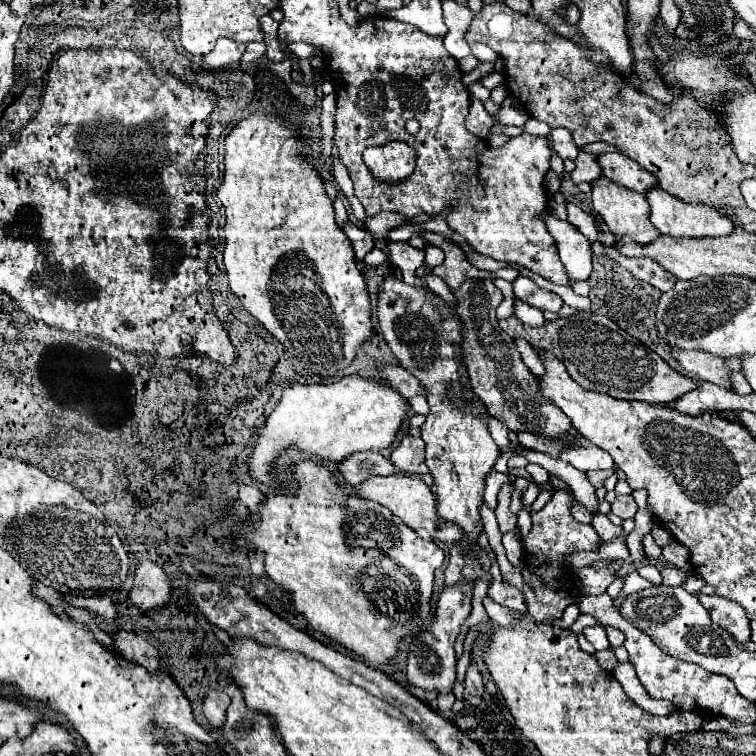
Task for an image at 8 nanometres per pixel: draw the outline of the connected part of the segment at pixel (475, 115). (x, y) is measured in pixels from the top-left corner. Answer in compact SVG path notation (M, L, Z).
M472 98L472 102L470 102L470 112L468 112L468 116L466 116L466 128L468 128L468 132L472 132L472 134L478 136L478 138L486 138L490 126L492 126L490 114L484 110L484 106L482 106L480 100Z

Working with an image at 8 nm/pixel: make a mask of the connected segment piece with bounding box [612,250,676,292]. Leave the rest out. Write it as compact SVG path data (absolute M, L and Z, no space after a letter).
M614 250L614 254L612 254L612 258L614 258L618 264L622 264L628 272L632 272L632 276L636 276L638 280L644 280L644 282L652 284L652 286L658 288L660 292L668 292L668 290L674 286L674 282L676 282L676 280L674 280L666 270L662 270L652 258L626 258L626 256L618 254L616 250Z

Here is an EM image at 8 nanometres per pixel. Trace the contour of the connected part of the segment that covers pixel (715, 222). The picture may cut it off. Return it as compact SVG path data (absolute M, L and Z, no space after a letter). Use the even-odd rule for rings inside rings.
M652 188L646 192L646 200L650 204L650 222L658 228L662 234L672 234L672 236L728 236L734 230L734 222L724 214L718 212L718 208L710 208L710 204L686 204L672 196L670 192L658 188Z

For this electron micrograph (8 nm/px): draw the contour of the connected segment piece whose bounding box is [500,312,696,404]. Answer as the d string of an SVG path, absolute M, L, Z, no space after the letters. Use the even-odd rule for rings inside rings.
M576 312L570 318L556 318L540 328L522 324L516 316L500 320L502 330L512 338L524 338L532 348L550 350L568 368L568 374L586 390L604 392L612 398L668 404L696 388L696 380L676 372L654 350L646 348L624 332L616 322L594 312Z

